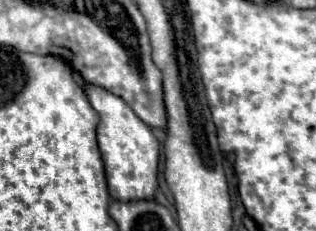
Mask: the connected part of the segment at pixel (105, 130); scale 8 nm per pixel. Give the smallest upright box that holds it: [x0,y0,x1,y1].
[83,84,159,202]

